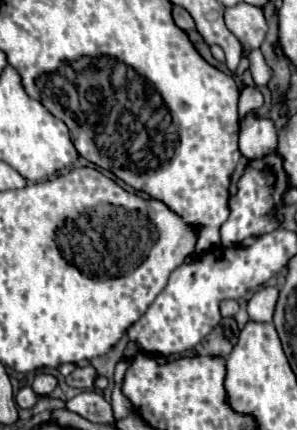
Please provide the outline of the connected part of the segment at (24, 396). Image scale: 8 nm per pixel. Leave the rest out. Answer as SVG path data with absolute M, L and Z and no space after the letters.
M23 386L19 392L17 392L17 406L19 408L33 408L37 402L37 394L29 388L29 386Z

